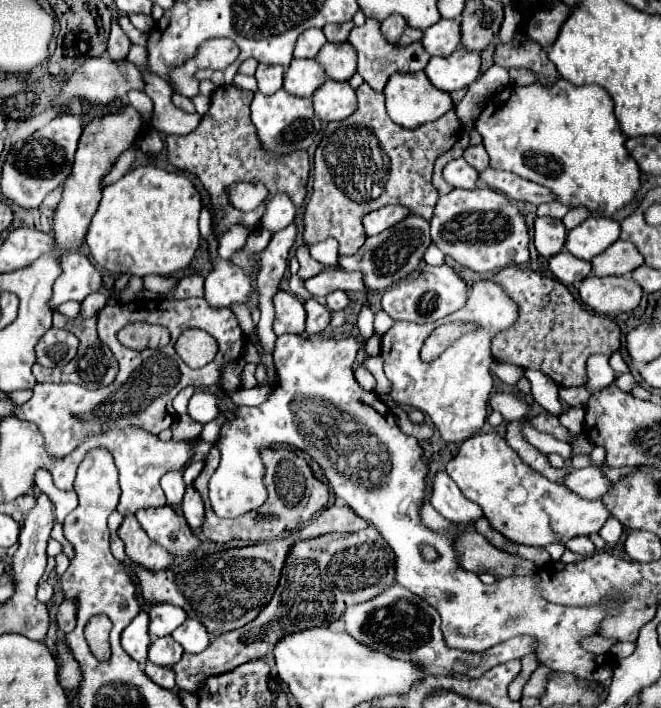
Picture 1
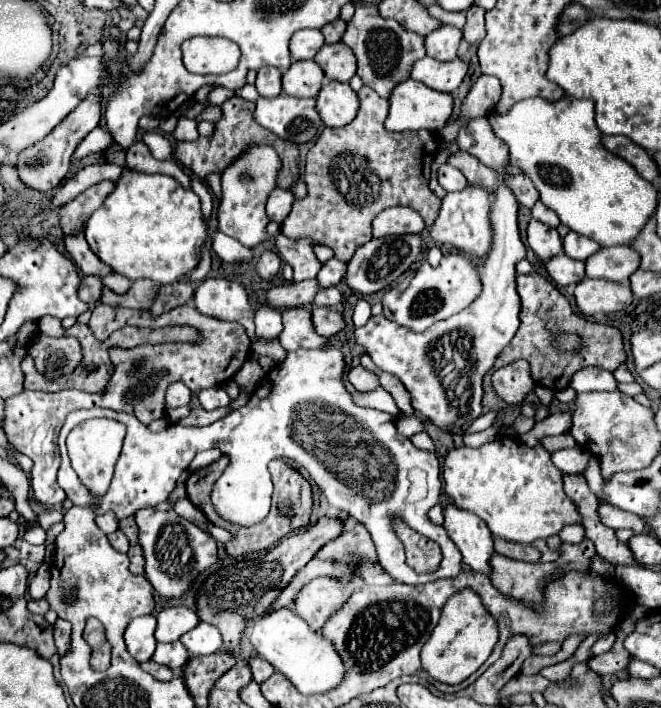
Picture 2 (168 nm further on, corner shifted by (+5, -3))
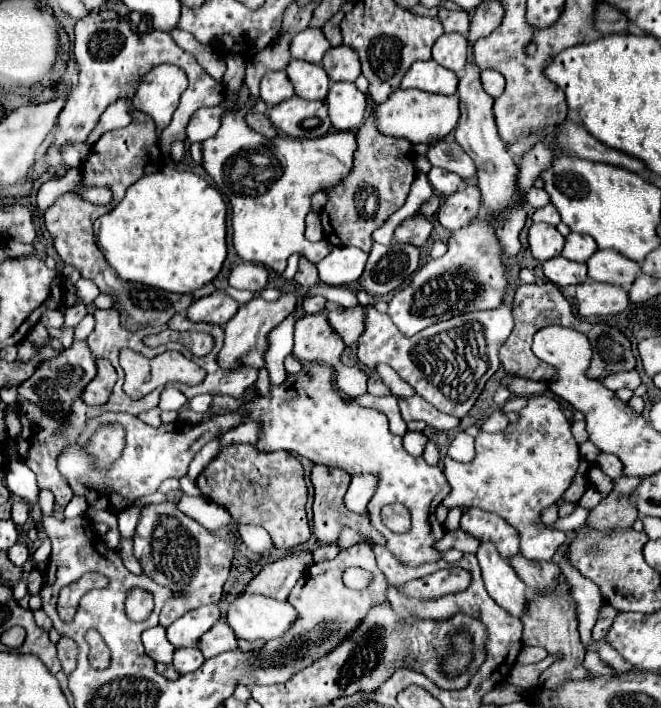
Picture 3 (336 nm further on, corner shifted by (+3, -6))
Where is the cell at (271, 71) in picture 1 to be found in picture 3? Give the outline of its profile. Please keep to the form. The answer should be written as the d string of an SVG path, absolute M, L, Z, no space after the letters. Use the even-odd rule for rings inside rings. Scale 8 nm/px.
M271 71L261 79L261 99L269 105L277 105L293 95L293 85L285 71Z

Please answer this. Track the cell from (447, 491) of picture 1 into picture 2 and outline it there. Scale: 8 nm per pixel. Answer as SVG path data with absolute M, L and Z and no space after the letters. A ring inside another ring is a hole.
M453 504L445 506L445 524L451 540L459 546L463 562L481 574L491 574L491 556L493 556L493 536L487 524L473 512L461 510Z

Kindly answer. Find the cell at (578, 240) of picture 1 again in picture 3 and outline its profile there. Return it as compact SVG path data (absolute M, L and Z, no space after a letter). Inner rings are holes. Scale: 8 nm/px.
M569 233L565 237L565 249L561 255L571 261L587 261L595 251L597 251L597 243L589 235Z

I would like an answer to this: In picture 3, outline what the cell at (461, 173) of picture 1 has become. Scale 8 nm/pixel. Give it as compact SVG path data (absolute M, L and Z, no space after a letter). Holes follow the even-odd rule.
M433 167L429 171L429 183L431 183L431 187L433 187L433 191L437 195L447 197L447 195L455 193L463 185L463 179L459 175L455 175L455 173L449 173L447 169Z

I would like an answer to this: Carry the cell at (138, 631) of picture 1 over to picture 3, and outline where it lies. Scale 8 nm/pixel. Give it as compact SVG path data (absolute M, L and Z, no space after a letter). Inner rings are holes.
M161 625L151 627L147 631L141 633L141 641L145 647L145 655L149 655L151 659L155 659L157 663L171 663L173 659L173 645L167 641L165 637L165 629Z

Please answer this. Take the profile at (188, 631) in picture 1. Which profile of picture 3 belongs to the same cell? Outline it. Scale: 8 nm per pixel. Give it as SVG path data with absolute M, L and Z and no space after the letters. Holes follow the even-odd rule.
M217 621L205 635L201 635L197 647L201 649L203 657L209 659L209 657L215 657L219 653L237 649L237 637L233 635L233 629L227 623Z

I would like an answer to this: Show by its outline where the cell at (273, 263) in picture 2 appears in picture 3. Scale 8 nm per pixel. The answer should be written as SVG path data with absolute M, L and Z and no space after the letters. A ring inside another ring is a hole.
M239 263L237 267L233 267L229 277L231 287L251 289L251 291L265 289L267 281L269 281L269 269L261 267L259 263Z

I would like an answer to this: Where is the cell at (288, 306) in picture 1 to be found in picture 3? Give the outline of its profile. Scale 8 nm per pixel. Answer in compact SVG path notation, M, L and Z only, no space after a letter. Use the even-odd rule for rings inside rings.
M325 313L305 315L295 323L293 357L299 361L319 361L335 369L343 367L339 361L345 343L333 333Z

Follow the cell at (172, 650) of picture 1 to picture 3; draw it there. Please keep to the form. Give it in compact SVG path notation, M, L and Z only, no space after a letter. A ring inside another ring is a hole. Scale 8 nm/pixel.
M185 647L185 649L175 649L173 653L173 667L179 671L179 673L189 673L189 671L195 671L201 663L203 663L203 655L197 647Z

